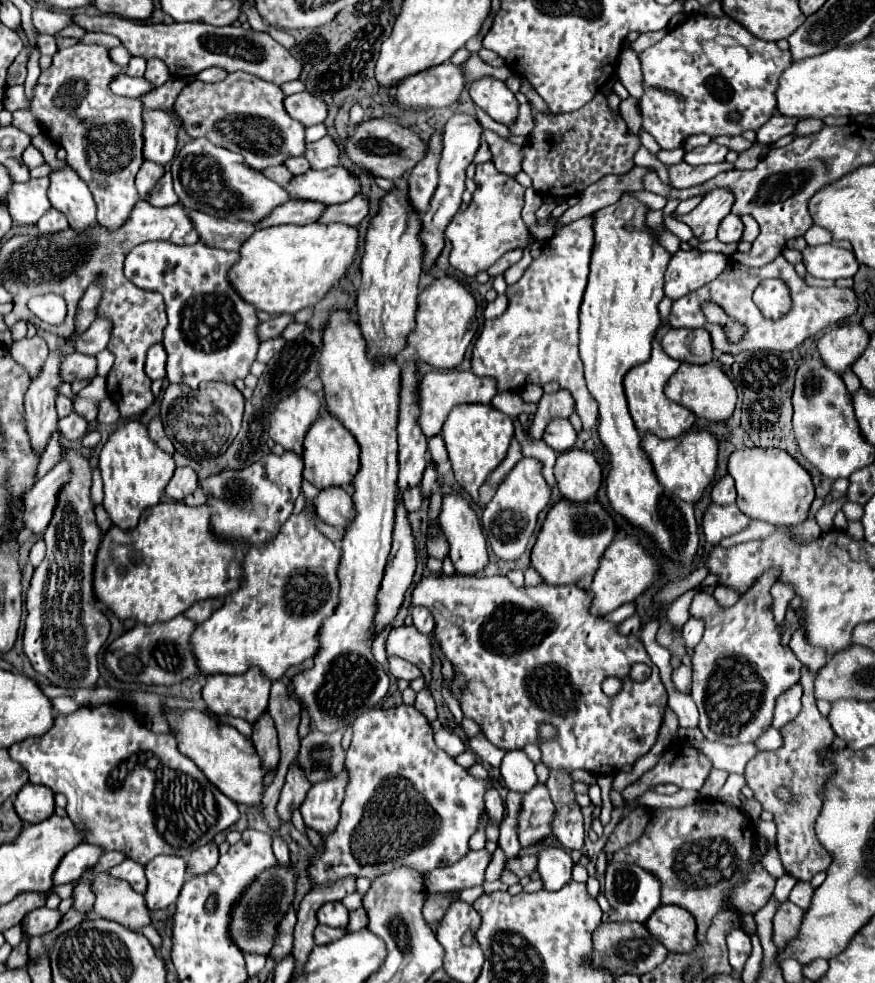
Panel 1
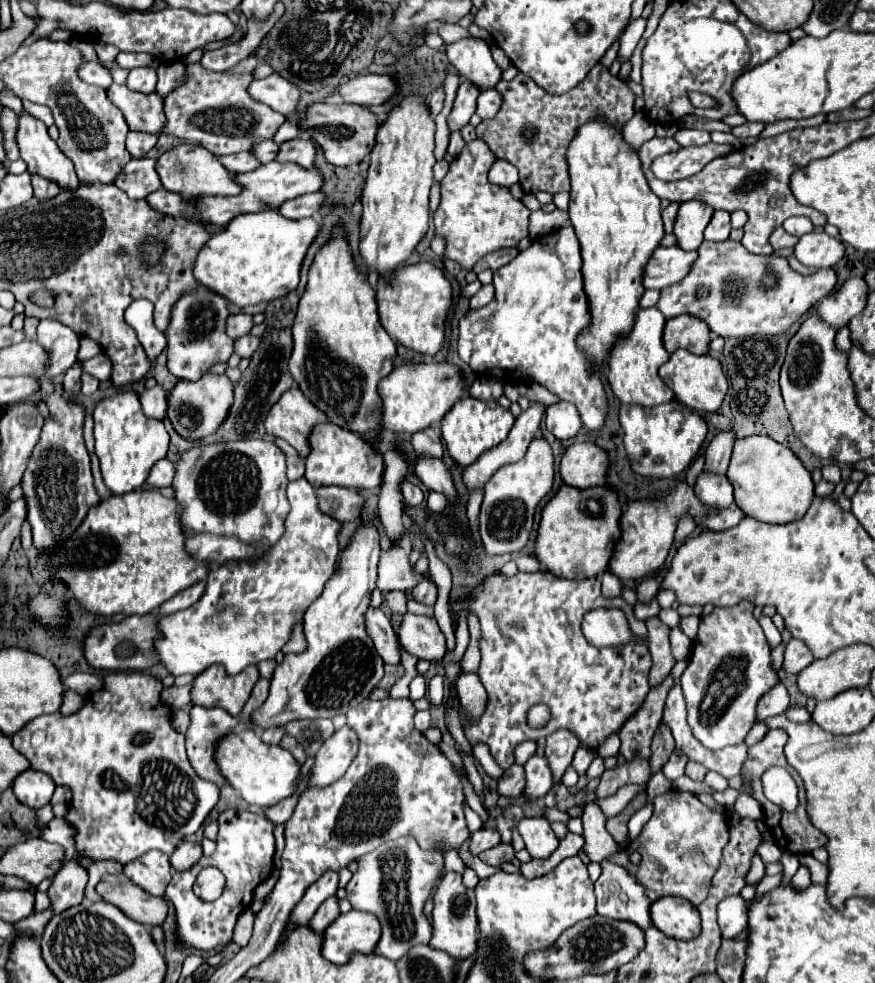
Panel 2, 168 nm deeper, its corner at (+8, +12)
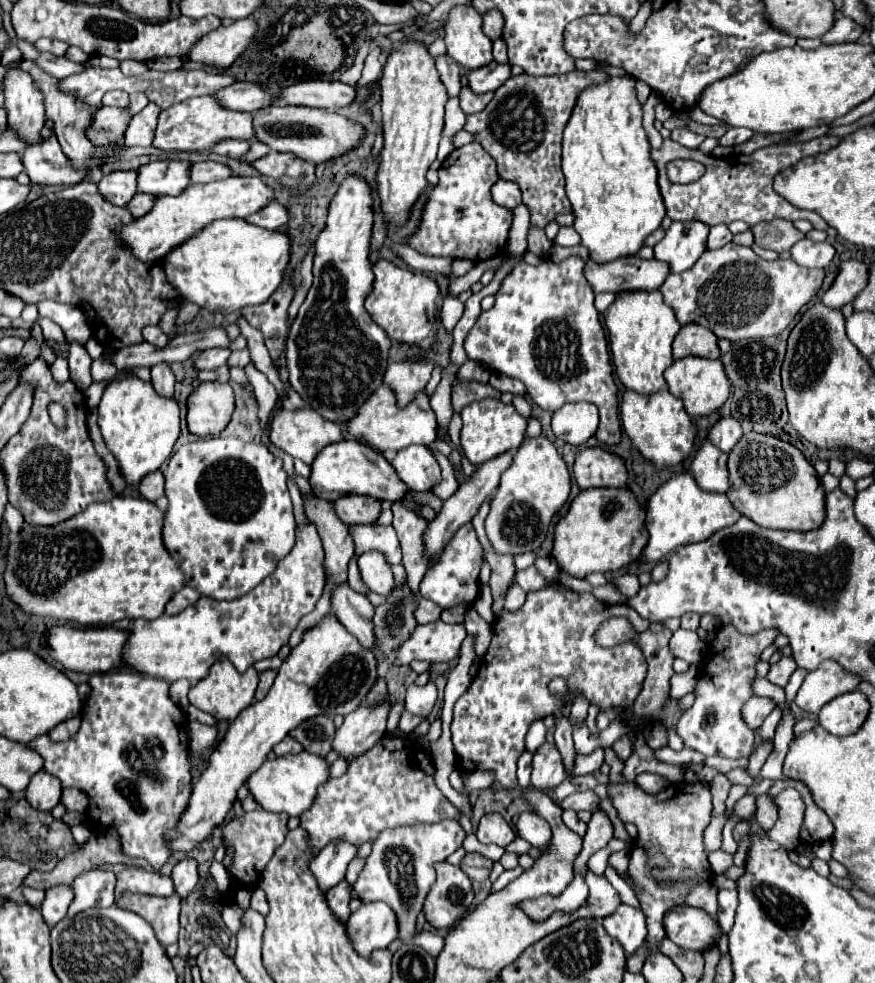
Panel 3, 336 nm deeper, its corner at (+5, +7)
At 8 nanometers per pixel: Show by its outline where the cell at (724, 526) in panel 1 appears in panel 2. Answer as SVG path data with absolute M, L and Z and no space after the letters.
M701 472L695 480L697 498L711 508L727 508L733 504L733 488L727 476L715 476L711 472Z

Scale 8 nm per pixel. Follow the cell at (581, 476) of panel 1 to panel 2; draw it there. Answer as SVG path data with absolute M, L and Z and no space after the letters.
M591 442L571 444L561 458L561 478L565 484L581 490L605 486L609 466L609 454L603 448Z

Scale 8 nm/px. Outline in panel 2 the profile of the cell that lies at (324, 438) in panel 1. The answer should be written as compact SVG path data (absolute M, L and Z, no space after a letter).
M329 422L313 428L309 444L311 444L311 452L307 456L305 478L315 488L321 488L321 486L345 486L345 488L357 488L357 490L381 488L383 468L385 468L383 454L375 450L371 444L367 444L359 434L353 434Z

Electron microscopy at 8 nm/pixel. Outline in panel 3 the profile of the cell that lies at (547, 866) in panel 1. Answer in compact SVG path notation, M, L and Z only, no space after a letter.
M526 811L526 813L520 815L520 819L516 823L516 829L518 829L518 835L524 841L528 841L532 847L546 849L550 845L550 839L552 839L550 825L532 811Z

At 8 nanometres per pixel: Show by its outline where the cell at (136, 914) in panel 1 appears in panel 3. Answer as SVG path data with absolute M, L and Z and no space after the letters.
M124 891L116 901L116 905L146 919L152 925L156 939L166 947L178 941L180 901L182 899L176 893L170 897L156 897L156 895L140 895Z

